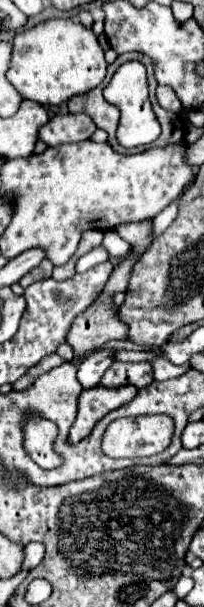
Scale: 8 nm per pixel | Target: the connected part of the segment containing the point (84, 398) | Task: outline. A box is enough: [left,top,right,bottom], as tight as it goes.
[69,386,137,444]

